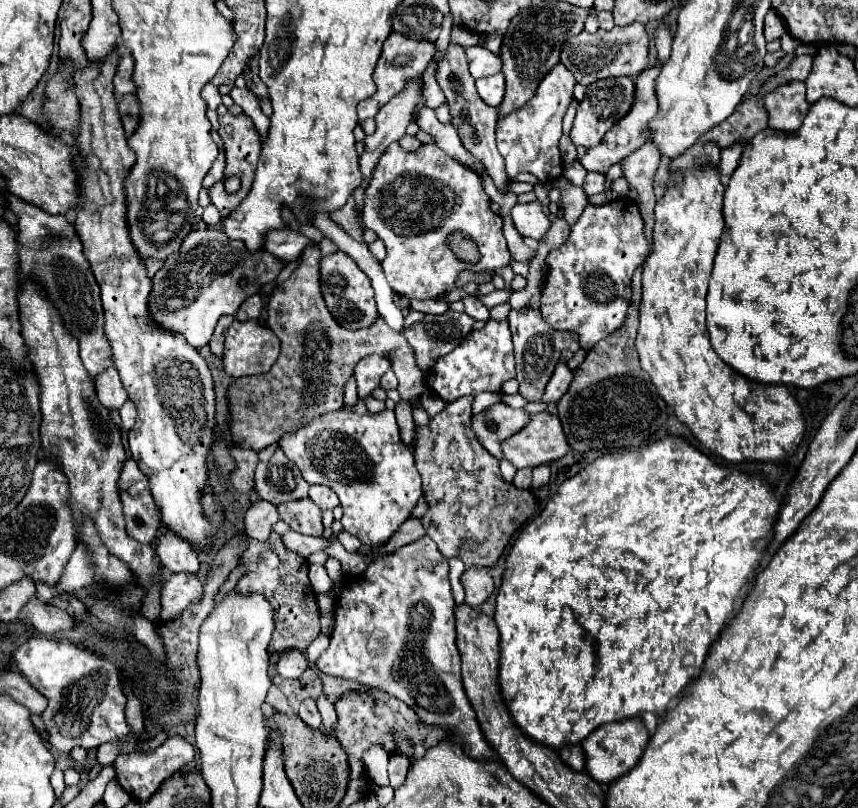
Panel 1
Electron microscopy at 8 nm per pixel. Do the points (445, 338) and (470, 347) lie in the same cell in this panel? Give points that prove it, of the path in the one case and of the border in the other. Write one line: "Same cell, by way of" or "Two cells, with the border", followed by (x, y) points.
Two cells, with the border (426, 374), (441, 357), (453, 352), (453, 349), (460, 345), (460, 340), (465, 339), (473, 330)

